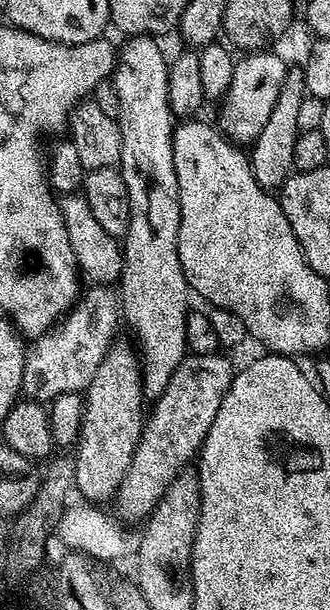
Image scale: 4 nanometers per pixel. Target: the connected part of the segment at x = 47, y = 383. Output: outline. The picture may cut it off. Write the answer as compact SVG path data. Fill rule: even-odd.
M94 285L91 291L81 296L81 305L75 306L61 321L54 324L46 334L29 344L24 361L24 377L22 378L21 394L30 401L53 401L61 395L72 395L85 392L86 386L92 381L100 361L106 356L106 350L115 342L114 330L120 327L120 299L109 286Z

